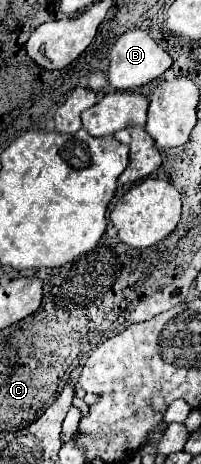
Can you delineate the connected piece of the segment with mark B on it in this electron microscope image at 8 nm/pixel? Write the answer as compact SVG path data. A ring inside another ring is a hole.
M127 31L123 33L117 43L111 49L111 63L109 63L109 71L107 71L107 79L109 85L115 91L129 91L141 85L147 85L149 81L157 79L159 75L163 75L167 69L171 67L171 57L167 51L163 51L151 37L147 31Z

